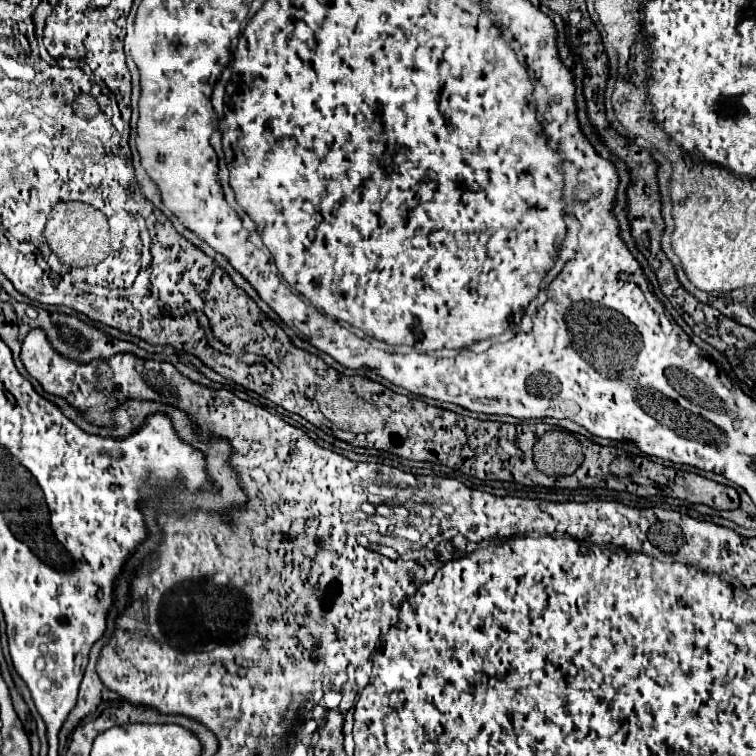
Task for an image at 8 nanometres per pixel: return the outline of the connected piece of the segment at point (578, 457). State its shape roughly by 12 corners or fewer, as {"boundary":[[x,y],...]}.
{"boundary":[[565,430],[545,432],[533,446],[547,476],[583,464],[581,442]]}

